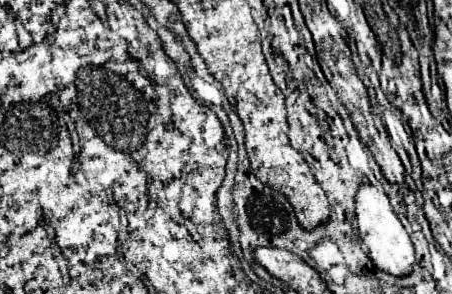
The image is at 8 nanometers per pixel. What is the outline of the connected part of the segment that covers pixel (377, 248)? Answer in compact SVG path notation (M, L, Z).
M361 183L355 195L355 213L357 213L357 225L359 225L359 235L363 243L369 247L369 257L385 273L391 275L407 275L413 269L415 263L415 253L413 253L413 243L409 239L409 233L401 225L399 217L395 215L389 197L385 195L381 185L373 183Z

